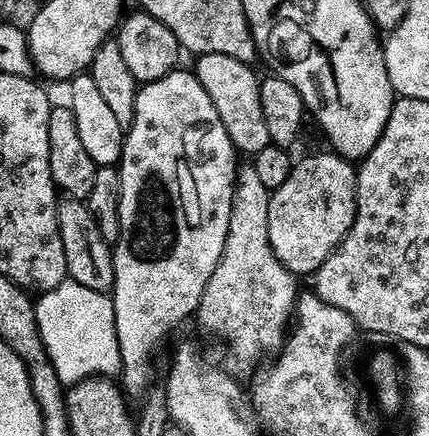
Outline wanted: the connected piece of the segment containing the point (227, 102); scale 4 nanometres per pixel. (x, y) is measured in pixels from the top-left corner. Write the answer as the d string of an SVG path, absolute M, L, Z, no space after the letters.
M205 54L194 62L195 76L205 94L209 94L209 102L213 102L213 110L217 110L217 118L221 118L221 126L225 126L225 134L229 134L236 153L243 155L244 152L247 158L253 158L265 150L271 139L265 127L265 114L261 114L260 77L255 76L256 69L245 62L237 62L237 58L229 58L229 54Z

